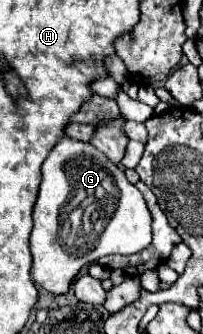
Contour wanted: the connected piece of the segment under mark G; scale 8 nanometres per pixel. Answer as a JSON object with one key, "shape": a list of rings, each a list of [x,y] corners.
{"shape":[[[65,135],[43,163],[43,181],[33,209],[33,281],[63,295],[83,265],[113,253],[139,253],[149,247],[149,241],[151,213],[139,189],[97,147]]]}

